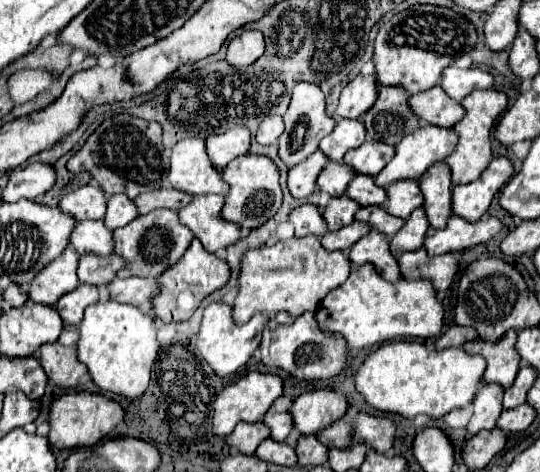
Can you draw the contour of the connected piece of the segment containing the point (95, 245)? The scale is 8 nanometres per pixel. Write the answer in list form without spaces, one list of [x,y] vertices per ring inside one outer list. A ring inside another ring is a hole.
[[[83,220],[83,222],[77,222],[69,242],[77,248],[79,254],[111,256],[113,248],[115,248],[113,232],[107,230],[105,222],[101,222],[101,220]]]

